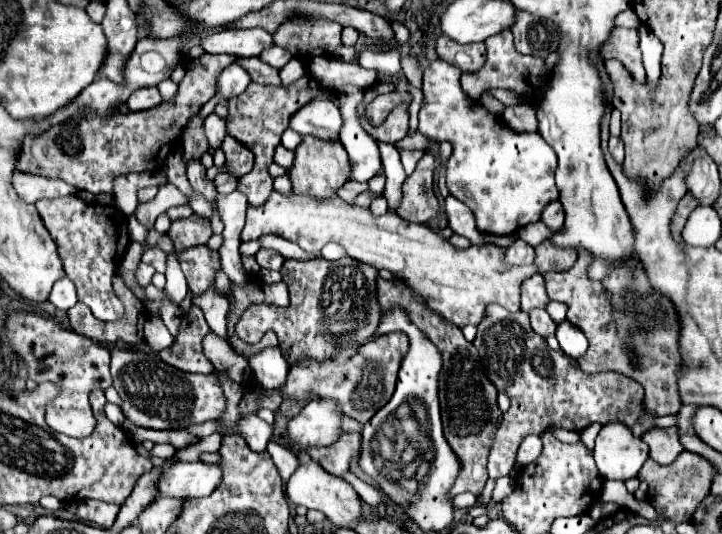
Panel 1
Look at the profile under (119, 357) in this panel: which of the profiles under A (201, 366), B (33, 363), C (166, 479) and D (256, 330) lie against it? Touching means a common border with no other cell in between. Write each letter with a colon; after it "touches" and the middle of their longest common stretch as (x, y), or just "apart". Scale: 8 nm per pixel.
A: touches (181, 369)
B: touches (109, 368)
C: apart
D: apart

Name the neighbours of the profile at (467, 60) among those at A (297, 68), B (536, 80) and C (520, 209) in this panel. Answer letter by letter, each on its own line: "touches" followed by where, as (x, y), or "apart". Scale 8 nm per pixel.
A: apart
B: touches (484, 61)
C: touches (451, 64)

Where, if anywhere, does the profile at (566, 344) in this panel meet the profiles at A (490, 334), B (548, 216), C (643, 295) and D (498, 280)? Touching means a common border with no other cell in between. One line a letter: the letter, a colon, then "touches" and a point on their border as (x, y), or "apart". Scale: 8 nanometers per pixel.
A: touches (566, 353)
B: apart
C: touches (583, 335)
D: apart

